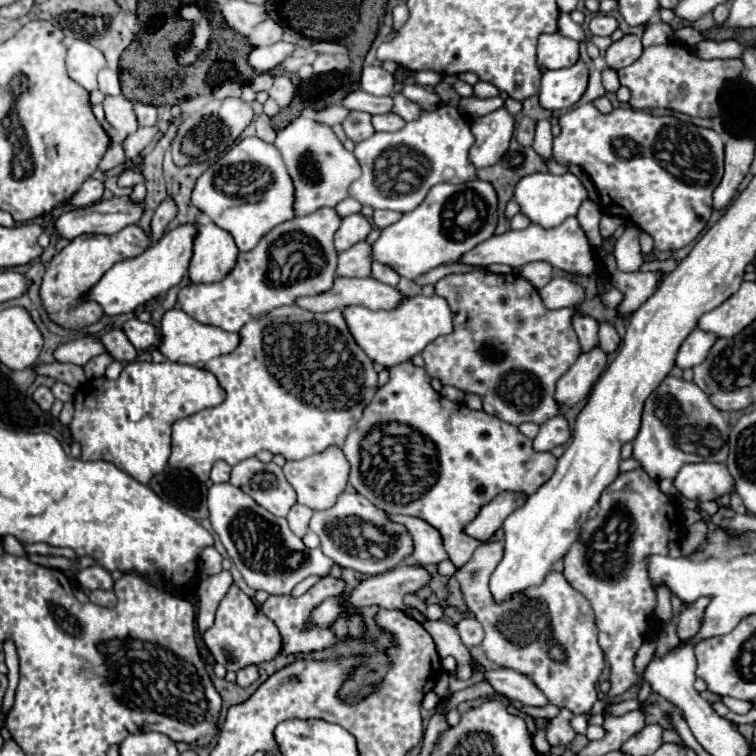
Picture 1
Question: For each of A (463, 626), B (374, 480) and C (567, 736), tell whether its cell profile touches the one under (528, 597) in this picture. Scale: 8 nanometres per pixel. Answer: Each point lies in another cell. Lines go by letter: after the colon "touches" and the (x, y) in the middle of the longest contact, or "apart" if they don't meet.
A: touches (481, 627)
B: touches (472, 555)
C: touches (568, 709)

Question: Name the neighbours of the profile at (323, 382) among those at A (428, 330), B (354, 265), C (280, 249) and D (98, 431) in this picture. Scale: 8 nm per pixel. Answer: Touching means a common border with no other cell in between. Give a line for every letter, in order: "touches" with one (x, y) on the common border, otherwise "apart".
A: touches (355, 340)
B: apart
C: touches (266, 313)
D: touches (197, 411)

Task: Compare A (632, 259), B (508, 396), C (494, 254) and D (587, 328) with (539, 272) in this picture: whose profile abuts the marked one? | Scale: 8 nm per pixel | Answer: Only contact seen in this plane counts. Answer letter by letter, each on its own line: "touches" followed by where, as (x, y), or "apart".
A: apart
B: touches (528, 281)
C: touches (538, 261)
D: apart

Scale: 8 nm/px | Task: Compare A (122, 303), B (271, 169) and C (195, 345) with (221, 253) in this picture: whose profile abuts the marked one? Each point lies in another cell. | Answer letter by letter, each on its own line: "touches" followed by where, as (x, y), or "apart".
A: touches (192, 249)
B: touches (227, 233)
C: apart

